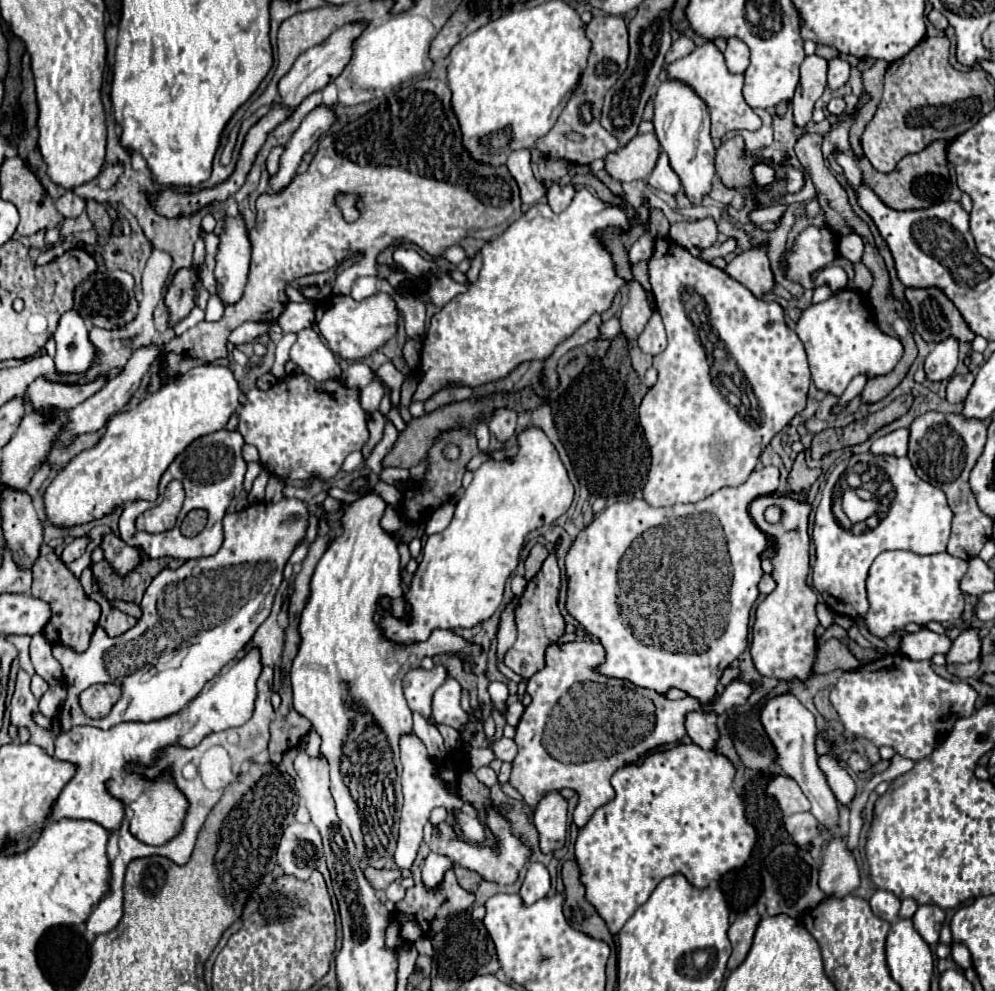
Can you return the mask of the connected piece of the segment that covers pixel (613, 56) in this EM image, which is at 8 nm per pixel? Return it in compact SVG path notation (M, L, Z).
M593 16L593 20L585 28L587 38L591 40L591 54L587 68L581 74L579 86L571 94L565 110L561 112L557 124L553 130L541 138L535 146L551 160L567 160L579 166L587 166L597 158L603 158L605 154L613 152L619 148L619 140L609 134L597 118L601 116L601 106L605 92L621 78L621 74L627 68L627 58L629 58L629 34L627 34L627 24L621 16Z

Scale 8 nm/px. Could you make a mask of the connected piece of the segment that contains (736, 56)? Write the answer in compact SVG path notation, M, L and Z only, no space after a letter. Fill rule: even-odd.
M731 38L727 42L725 62L727 62L727 68L731 74L743 74L749 66L749 48L741 40Z

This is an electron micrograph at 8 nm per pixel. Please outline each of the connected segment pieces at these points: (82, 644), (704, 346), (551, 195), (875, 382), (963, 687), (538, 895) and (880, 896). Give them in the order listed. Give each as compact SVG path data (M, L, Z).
M55 554L39 556L33 562L31 572L33 572L31 596L45 600L51 608L51 618L43 628L43 636L47 638L49 644L63 644L63 646L73 648L75 652L84 652L85 648L89 646L89 640L91 640L91 634L99 620L101 608L97 606L97 602L87 598L79 580L67 570L67 566Z
M657 238L655 240L655 248L653 248L651 258L647 260L647 266L649 266L651 292L655 296L657 310L663 318L669 346L653 358L653 366L659 372L659 378L657 378L657 384L645 394L645 398L639 406L639 424L643 428L647 444L651 448L651 468L649 468L647 484L643 488L643 498L651 506L673 506L673 504L685 504L685 502L699 502L699 500L705 500L707 496L711 496L719 488L739 486L749 478L755 464L759 462L761 452L771 442L771 438L777 432L781 432L791 422L791 418L805 408L807 390L811 384L811 372L809 372L805 348L803 348L801 340L797 338L797 334L785 326L785 318L783 318L785 312L777 302L769 304L769 302L755 298L745 286L741 286L729 274L715 268L713 264L707 264L701 258L691 256L683 246L673 244L673 240L669 240L669 238Z
M553 184L553 186L547 190L547 204L551 206L551 210L553 210L555 214L559 214L559 212L563 212L563 210L569 206L569 202L573 200L573 194L575 194L573 186L559 188L557 184Z
M907 340L907 342L903 342L903 348L905 348L903 358L899 360L899 364L897 364L889 374L875 376L875 378L869 378L869 380L867 380L867 384L865 384L865 388L863 388L863 394L861 394L863 402L871 404L871 402L877 402L877 400L881 400L881 398L885 398L885 396L905 378L909 366L911 366L913 360L917 358L917 346L915 346L913 340Z
M887 654L871 664L865 664L853 672L843 672L839 682L831 692L831 704L841 716L845 726L845 736L849 740L863 736L869 738L875 746L891 746L897 750L899 756L911 760L923 760L939 742L941 734L949 734L953 722L961 716L969 716L975 710L977 692L963 682L947 682L945 678L937 676L931 668L931 662L915 662L905 658L903 654Z
M539 862L529 864L527 876L525 876L525 880L521 884L521 890L519 890L519 896L521 896L523 904L531 906L537 900L545 898L549 888L551 888L551 880L549 880L547 868L543 864L539 864Z
M877 890L873 894L873 898L869 900L873 914L877 914L879 918L887 920L887 922L895 922L899 918L899 908L901 908L901 900L887 890Z

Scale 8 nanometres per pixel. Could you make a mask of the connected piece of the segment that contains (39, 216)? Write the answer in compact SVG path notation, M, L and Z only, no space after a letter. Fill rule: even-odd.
M19 156L9 158L1 164L1 198L7 202L13 202L17 206L19 216L21 216L17 232L21 236L31 236L39 230L55 228L63 220L63 216L55 208L55 202L49 198L49 194L45 194L45 188L41 186L37 176L25 166L25 162Z

